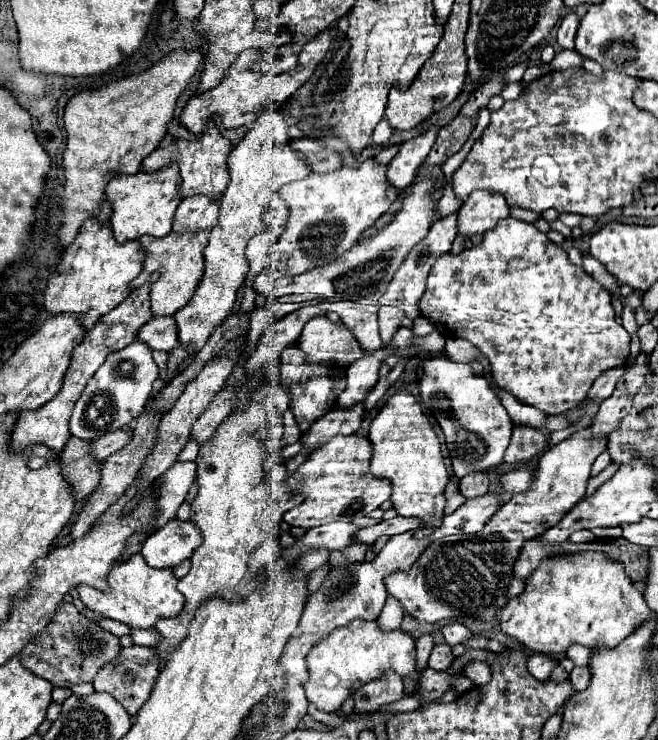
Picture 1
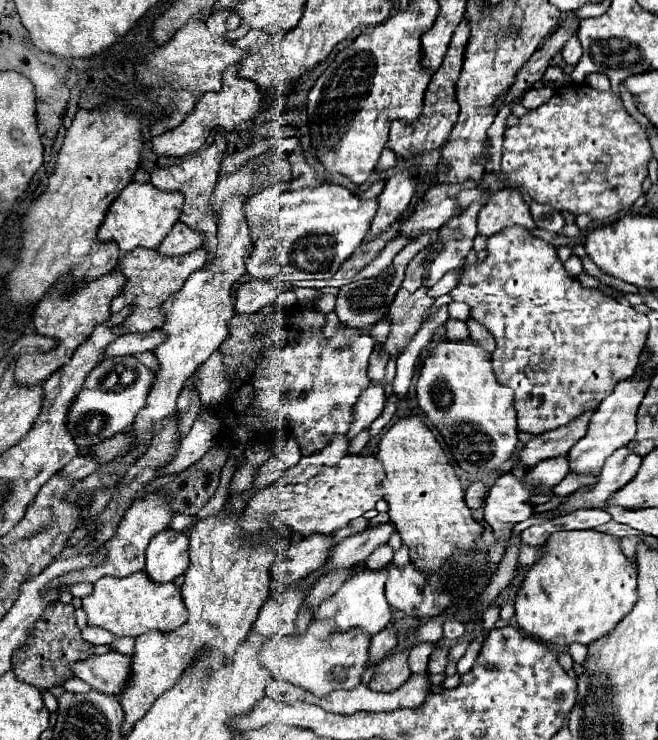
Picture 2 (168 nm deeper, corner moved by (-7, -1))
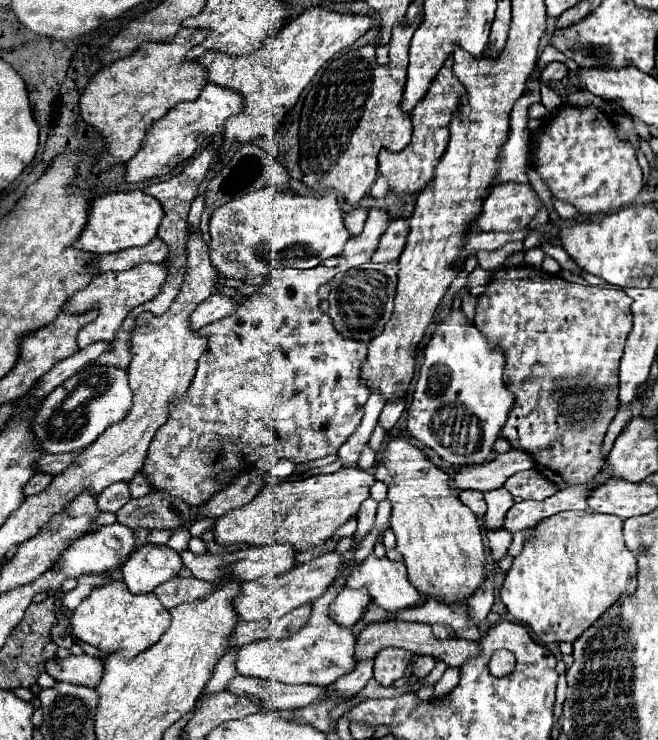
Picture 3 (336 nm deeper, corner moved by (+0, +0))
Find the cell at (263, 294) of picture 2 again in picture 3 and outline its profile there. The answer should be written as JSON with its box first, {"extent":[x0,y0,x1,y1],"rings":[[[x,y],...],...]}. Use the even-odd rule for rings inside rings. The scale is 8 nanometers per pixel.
{"extent":[189,295,235,329],"rings":[[[211,295],[207,301],[199,303],[197,309],[191,313],[191,319],[189,319],[189,329],[199,329],[207,323],[213,323],[221,317],[227,317],[231,311],[235,311],[235,303],[225,297],[225,295]]]}

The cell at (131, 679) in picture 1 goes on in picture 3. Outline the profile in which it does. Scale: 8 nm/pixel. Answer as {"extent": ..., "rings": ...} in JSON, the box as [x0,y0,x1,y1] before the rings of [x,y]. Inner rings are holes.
{"extent":[45,655,103,687],"rings":[[[89,655],[65,657],[65,659],[53,657],[45,663],[45,671],[55,681],[95,687],[101,681],[101,675],[103,675],[103,661],[89,657]]]}

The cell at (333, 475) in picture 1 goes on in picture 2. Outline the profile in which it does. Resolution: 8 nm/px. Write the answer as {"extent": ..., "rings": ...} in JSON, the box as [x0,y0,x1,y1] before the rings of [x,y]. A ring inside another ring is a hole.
{"extent":[242,454,384,537],"rings":[[[346,454],[336,466],[326,468],[318,476],[302,484],[286,484],[284,488],[280,488],[276,501],[273,500],[273,485],[257,491],[254,498],[250,498],[250,502],[246,504],[242,528],[256,534],[266,524],[266,520],[270,520],[276,532],[277,525],[285,525],[300,532],[302,537],[316,532],[334,534],[354,518],[362,516],[368,510],[374,510],[376,502],[384,498],[382,476],[382,462],[374,454]]]}

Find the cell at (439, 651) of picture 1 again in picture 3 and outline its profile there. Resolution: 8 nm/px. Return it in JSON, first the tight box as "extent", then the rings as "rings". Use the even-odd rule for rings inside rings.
{"extent":[413,655,435,679],"rings":[[[419,655],[419,657],[415,657],[415,661],[413,661],[413,675],[415,677],[419,677],[419,679],[423,679],[425,675],[429,675],[429,671],[435,667],[435,659],[431,659],[431,657],[427,657],[427,655]]]}

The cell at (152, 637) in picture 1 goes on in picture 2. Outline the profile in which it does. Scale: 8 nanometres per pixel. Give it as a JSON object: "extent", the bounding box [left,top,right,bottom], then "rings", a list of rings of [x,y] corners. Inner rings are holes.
{"extent":[112,636,134,654],"rings":[[[124,636],[124,638],[114,638],[112,640],[112,650],[118,650],[118,652],[122,652],[122,654],[134,654],[134,638],[128,638],[128,636]]]}

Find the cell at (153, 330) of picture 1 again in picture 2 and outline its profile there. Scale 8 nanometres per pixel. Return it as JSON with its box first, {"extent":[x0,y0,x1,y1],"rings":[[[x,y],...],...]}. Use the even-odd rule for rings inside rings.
{"extent":[106,330,166,358],"rings":[[[150,330],[150,332],[130,332],[122,336],[122,340],[116,340],[110,344],[110,352],[106,352],[108,358],[112,356],[126,356],[126,354],[138,354],[146,350],[154,350],[160,344],[166,342],[166,334],[162,330]]]}

